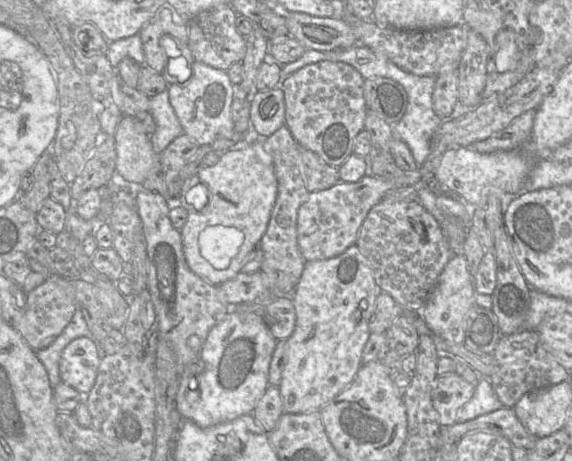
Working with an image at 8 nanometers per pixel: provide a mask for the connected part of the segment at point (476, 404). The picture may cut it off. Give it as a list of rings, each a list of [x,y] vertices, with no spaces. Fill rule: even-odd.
[[[482,376],[471,400],[458,409],[456,423],[472,420],[502,407],[503,404],[498,399],[489,376]]]

